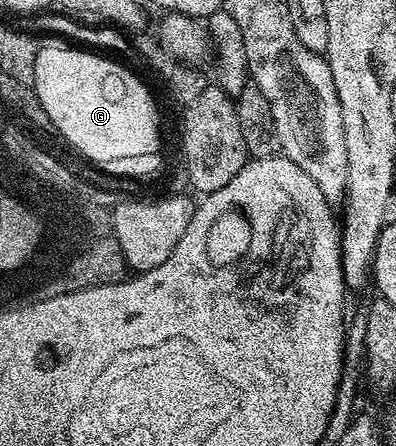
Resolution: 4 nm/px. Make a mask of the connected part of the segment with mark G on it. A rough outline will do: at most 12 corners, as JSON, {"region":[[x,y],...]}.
{"region":[[38,54],[38,96],[96,158],[156,146],[156,114],[127,65]]}

